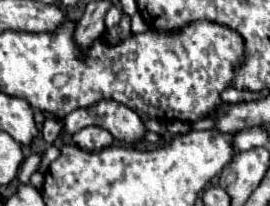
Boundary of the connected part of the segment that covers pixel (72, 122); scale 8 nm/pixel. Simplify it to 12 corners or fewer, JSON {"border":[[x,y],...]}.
{"border":[[102,100],[64,118],[64,134],[100,126],[142,142],[148,128],[128,106]]}

